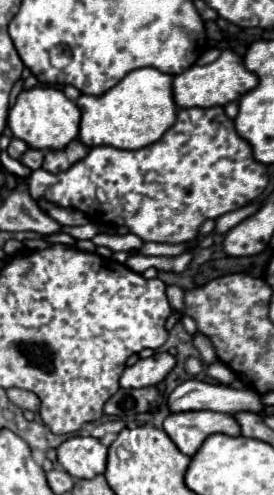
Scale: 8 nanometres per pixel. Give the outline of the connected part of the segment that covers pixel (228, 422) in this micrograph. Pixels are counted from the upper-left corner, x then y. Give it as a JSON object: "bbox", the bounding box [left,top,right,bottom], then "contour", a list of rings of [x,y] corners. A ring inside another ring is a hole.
{"bbox":[164,410,240,456],"contour":[[[202,410],[170,414],[164,420],[164,432],[172,438],[180,452],[194,456],[210,434],[222,432],[228,436],[240,436],[240,426],[232,414]]]}

